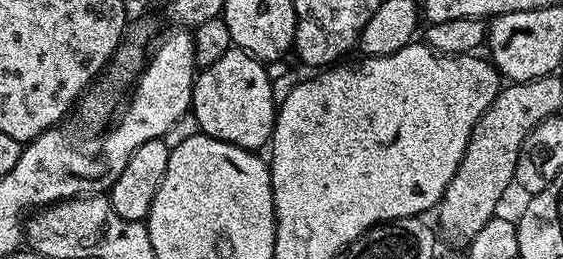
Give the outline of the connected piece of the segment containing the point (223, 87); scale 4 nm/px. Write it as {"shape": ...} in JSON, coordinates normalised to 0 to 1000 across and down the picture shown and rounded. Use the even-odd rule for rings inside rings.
{"shape":[[[412,181],[384,243],[364,255],[345,305],[341,432],[353,502],[428,575],[471,579],[487,517],[490,448],[490,375],[487,390],[472,266],[467,239],[421,181]]]}

